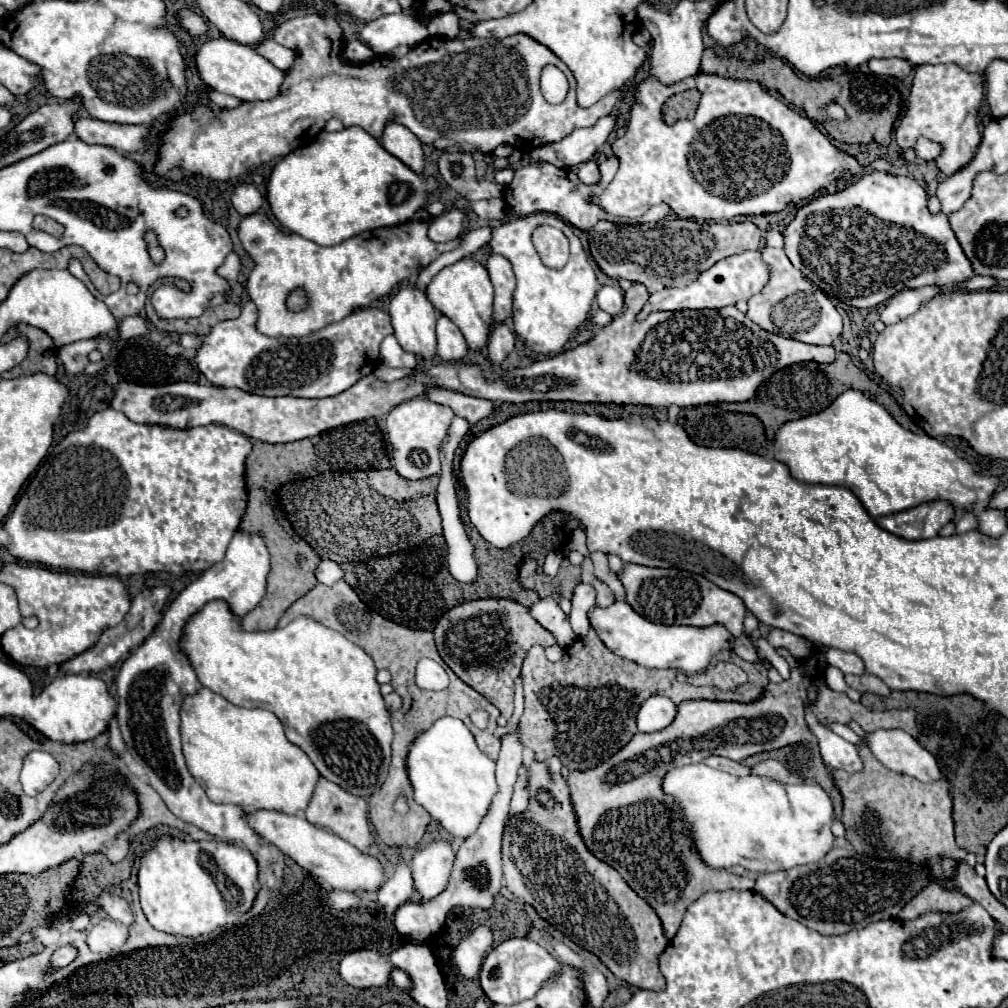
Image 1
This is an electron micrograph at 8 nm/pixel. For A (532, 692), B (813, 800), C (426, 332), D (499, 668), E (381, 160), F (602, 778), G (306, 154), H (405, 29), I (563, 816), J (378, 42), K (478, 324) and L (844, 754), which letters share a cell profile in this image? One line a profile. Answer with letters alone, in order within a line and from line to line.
A
B
C
D
E G
F
H J
I
K
L

